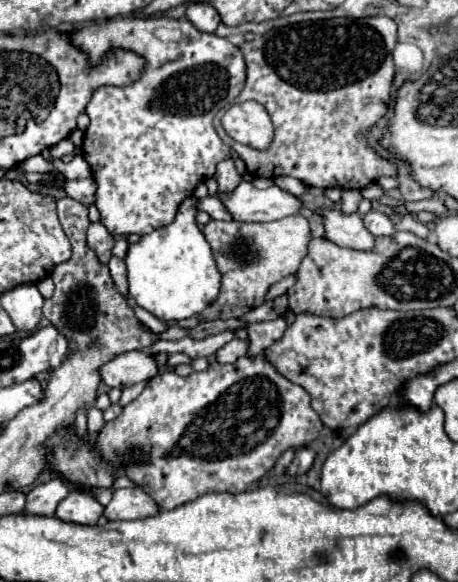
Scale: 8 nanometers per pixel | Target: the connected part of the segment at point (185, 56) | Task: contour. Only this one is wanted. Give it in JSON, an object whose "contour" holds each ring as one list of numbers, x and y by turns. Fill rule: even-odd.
{"contour":[[124,17,80,23,72,35,72,43,90,55,92,65,96,65,110,47,132,49,146,57,146,71,136,83,126,87,100,87,94,91,86,107,90,125,86,129,82,155,98,185,94,205,102,215,102,225,106,225,112,235,148,235,156,231,156,227,166,227,176,217,178,205,194,193,198,183,214,175,218,161,230,155,230,147,222,143,212,121,244,87,246,65,242,51,224,37,198,31,188,19,168,17],[156,31,182,31,182,37,178,41,162,41]]}

